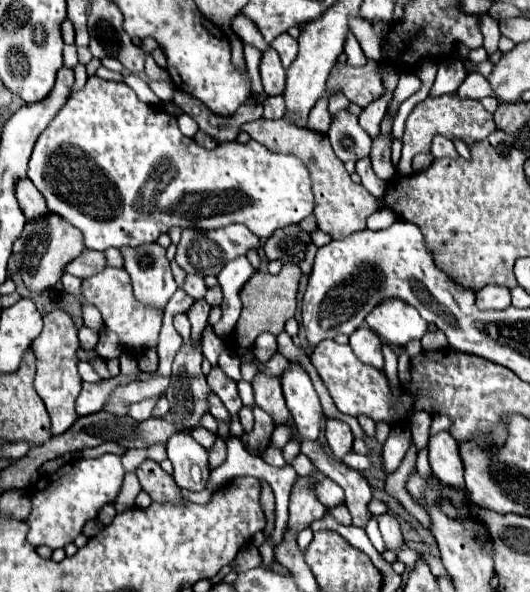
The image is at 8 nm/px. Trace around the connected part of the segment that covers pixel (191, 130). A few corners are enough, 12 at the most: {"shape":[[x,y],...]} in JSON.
{"shape":[[189,115],[179,117],[183,135],[193,137],[199,131]]}

